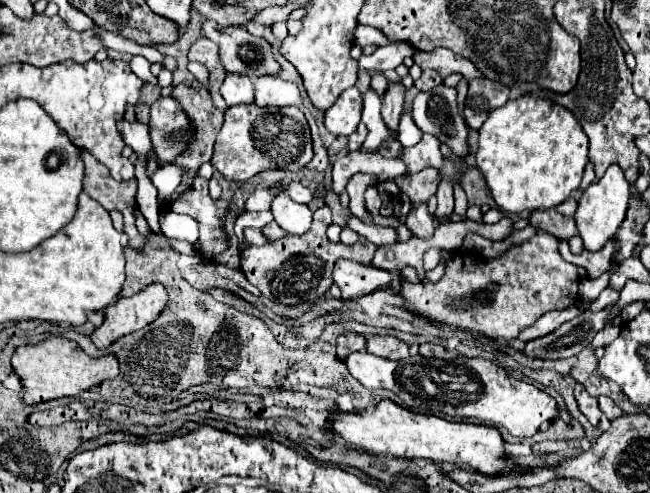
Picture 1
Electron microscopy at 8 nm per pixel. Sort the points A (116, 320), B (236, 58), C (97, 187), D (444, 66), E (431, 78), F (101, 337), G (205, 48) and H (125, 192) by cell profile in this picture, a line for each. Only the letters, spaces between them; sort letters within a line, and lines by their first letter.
A F
B
C H
D
E
G

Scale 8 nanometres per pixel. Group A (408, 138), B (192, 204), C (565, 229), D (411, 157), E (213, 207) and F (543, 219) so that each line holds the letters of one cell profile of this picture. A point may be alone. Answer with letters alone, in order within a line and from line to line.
A
B E
C F
D

